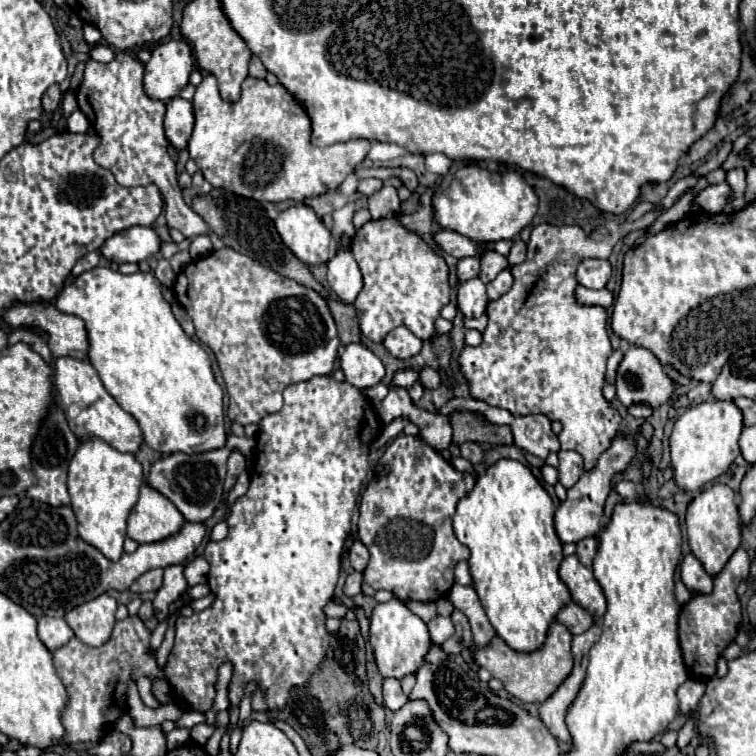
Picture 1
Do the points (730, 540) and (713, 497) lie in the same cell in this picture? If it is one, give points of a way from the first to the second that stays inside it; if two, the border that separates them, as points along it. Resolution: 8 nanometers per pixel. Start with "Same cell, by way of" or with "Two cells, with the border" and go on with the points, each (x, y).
Same cell, by way of (721, 536), (704, 508)

